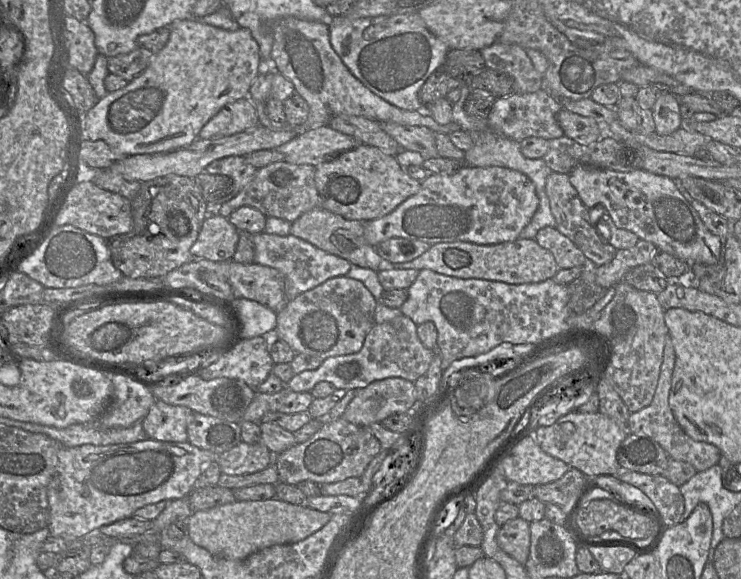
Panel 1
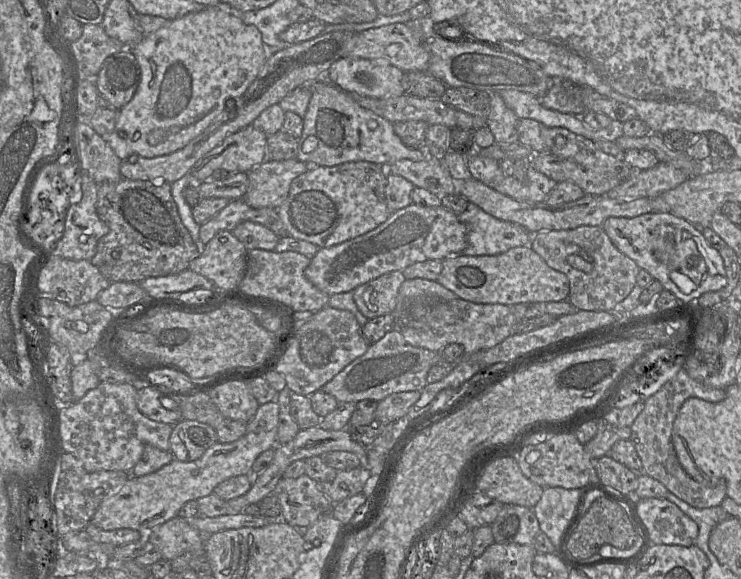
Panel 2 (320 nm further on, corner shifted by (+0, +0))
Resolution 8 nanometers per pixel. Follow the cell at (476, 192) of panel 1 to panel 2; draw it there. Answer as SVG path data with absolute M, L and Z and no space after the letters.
M411 203L375 229L341 244L319 248L304 275L315 287L331 296L353 291L383 274L402 271L416 262L443 260L462 254L467 246L467 227L444 206L427 207Z

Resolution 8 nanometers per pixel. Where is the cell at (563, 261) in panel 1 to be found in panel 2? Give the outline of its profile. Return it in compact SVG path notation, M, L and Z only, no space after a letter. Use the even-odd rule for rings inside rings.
M580 226L570 230L539 232L533 234L529 246L549 267L567 276L570 284L567 300L577 310L611 311L636 285L640 267L614 246L601 226ZM571 254L580 255L592 263L593 270L587 274L570 266L567 257Z

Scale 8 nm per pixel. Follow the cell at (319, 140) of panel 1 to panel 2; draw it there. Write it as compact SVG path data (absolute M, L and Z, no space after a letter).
M266 159L248 172L249 184L242 199L252 208L278 208L288 197L293 180L309 168L299 159Z

